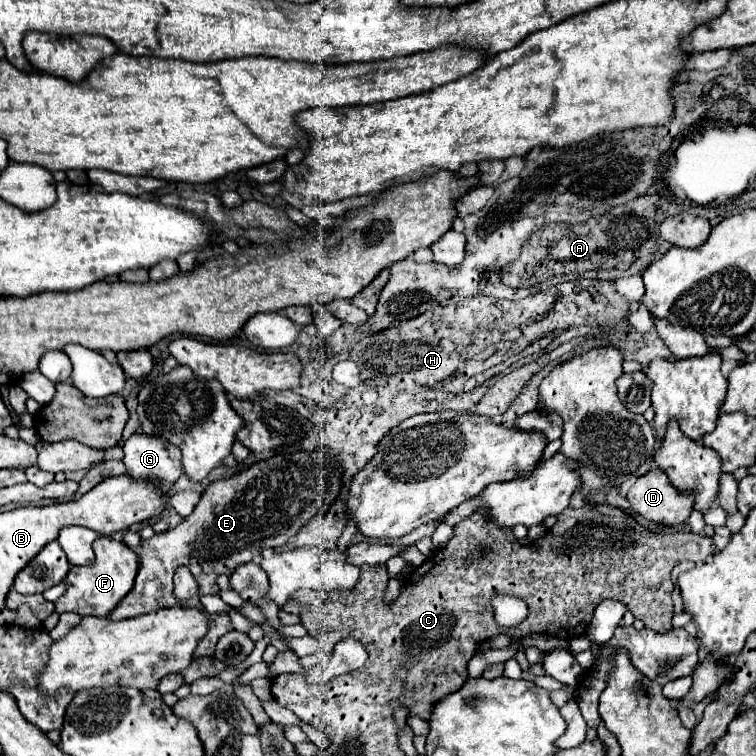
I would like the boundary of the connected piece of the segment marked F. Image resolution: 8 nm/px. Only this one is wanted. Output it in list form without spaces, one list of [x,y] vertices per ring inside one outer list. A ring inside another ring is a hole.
[[[100,536],[94,542],[96,560],[90,566],[72,566],[66,576],[66,592],[56,600],[56,612],[76,612],[80,616],[110,616],[110,612],[120,604],[120,600],[132,590],[138,556],[124,544],[112,538]]]

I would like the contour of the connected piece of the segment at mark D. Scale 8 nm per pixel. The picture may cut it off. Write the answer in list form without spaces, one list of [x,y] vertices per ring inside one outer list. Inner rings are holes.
[[[652,468],[646,476],[638,478],[626,498],[632,504],[632,510],[644,520],[664,526],[684,524],[694,502],[690,496],[674,490],[660,468]]]

